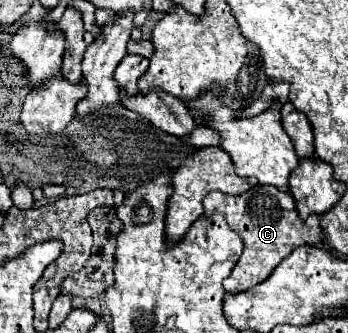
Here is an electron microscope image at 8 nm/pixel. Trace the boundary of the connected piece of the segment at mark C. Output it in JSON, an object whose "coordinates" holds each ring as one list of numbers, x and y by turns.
{"coordinates":[[255,186,239,196,229,196,219,190,211,192,203,200,205,214,223,214,229,218,231,228,239,228,239,236,243,236,243,252,231,272,231,276,223,282,225,292,237,294,243,290,249,290,251,286,263,282,277,264,289,256,297,246,313,246,321,240,321,228,319,228,319,216,309,216,307,220,301,220,297,216,295,200,291,194,285,194,283,190,275,186]]}

